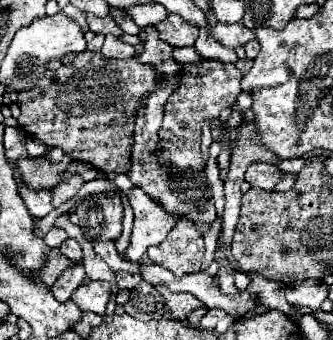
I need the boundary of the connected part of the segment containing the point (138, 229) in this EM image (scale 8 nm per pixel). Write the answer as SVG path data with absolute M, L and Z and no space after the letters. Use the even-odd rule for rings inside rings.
M125 173L115 175L113 181L115 181L117 189L127 193L127 199L135 213L131 241L123 255L123 259L135 263L135 261L143 259L145 251L151 245L161 243L167 237L167 233L171 231L171 227L177 223L179 217L169 215L159 203L153 203L153 199L149 199L147 193L143 193L139 187L133 187L133 183L129 181L129 177Z

